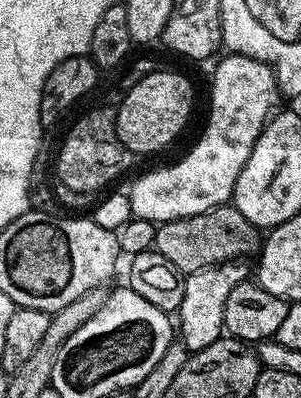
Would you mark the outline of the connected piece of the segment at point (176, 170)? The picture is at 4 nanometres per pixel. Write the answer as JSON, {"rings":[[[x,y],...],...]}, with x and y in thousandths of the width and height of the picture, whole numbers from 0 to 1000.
{"rings":[[[751,136],[741,143],[711,171],[711,204],[698,211],[698,294],[684,302],[671,344],[635,367],[621,392],[598,394],[581,412],[565,412],[555,422],[478,435],[425,472],[432,528],[455,550],[508,553],[515,565],[551,563],[561,553],[625,548],[638,538],[724,523],[774,495],[777,460],[797,427],[811,427],[811,407],[824,407],[824,387],[837,387],[887,302],[927,269],[930,224],[910,173],[894,161],[867,161],[860,151],[787,136]]]}

